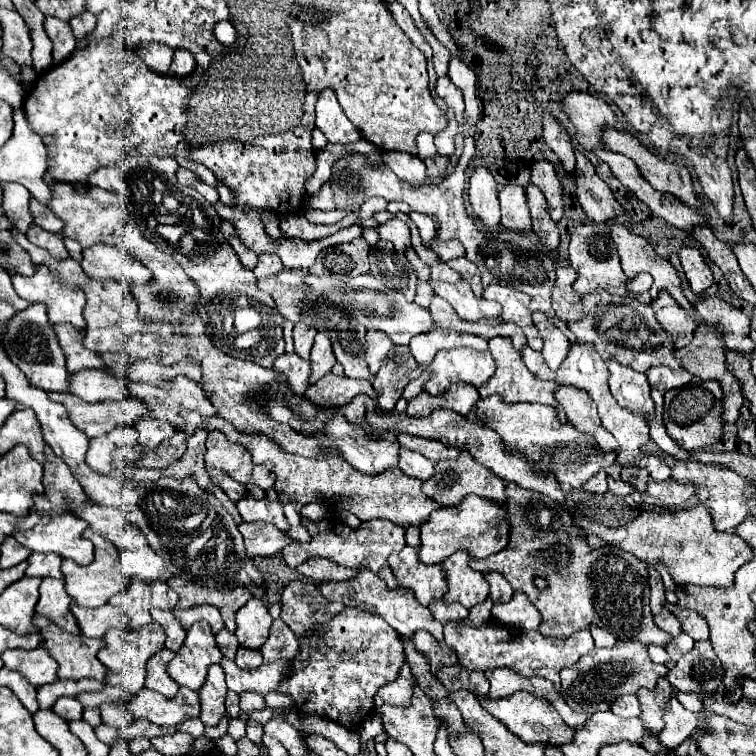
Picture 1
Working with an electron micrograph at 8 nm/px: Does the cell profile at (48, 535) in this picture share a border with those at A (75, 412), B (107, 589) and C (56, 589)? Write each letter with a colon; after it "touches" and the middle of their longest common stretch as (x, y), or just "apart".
A: apart
B: touches (93, 551)
C: apart

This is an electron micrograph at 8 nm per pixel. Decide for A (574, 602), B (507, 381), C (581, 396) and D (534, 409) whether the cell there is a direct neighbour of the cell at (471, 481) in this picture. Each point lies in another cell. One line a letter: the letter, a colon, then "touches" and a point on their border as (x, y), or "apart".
A: touches (504, 493)
B: apart
C: apart
D: apart

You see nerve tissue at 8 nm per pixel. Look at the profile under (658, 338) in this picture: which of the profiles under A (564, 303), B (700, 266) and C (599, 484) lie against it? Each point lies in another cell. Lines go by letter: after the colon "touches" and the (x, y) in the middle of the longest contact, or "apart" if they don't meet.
A: touches (583, 311)
B: apart
C: apart

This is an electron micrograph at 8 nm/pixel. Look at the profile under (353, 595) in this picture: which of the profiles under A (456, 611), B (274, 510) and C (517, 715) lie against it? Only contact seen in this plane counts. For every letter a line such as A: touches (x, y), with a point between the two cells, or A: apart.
A: touches (433, 617)
B: apart
C: apart

